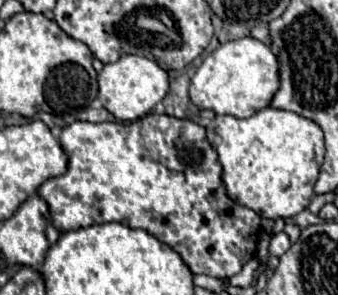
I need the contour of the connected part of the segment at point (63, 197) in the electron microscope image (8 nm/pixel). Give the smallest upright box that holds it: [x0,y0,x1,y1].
[38,114,260,278]

